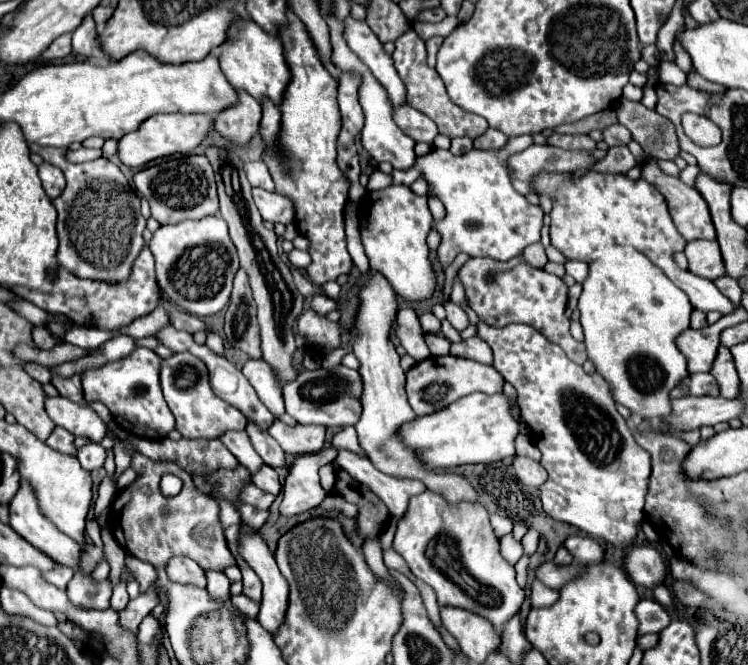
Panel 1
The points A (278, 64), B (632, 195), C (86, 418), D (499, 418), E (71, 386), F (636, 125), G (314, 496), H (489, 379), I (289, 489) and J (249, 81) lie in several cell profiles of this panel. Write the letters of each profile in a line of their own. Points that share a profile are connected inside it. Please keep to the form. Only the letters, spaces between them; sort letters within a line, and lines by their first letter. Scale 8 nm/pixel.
A J
B
C
D
E
F
G I
H

